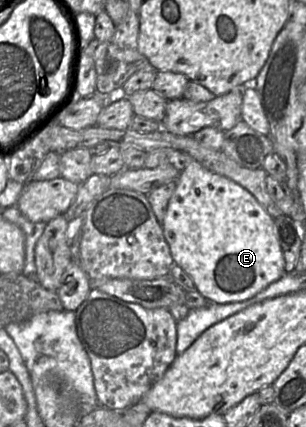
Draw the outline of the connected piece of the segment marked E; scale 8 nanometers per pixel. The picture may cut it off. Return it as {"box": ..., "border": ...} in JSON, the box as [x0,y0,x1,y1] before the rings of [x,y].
{"box":[161,160,287,304],"border":[[[191,160],[191,162],[180,172],[175,184],[176,187],[167,205],[161,226],[174,263],[192,278],[195,288],[202,296],[219,304],[245,301],[254,297],[257,293],[264,290],[271,283],[279,280],[287,273],[285,271],[283,252],[274,232],[274,218],[261,206],[257,199],[247,189],[223,175],[216,174],[206,169],[195,160]]]}

